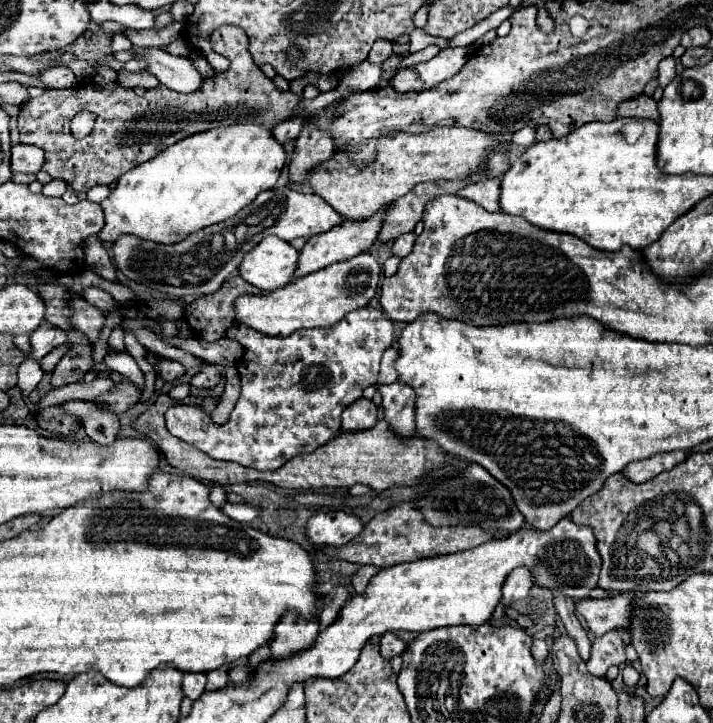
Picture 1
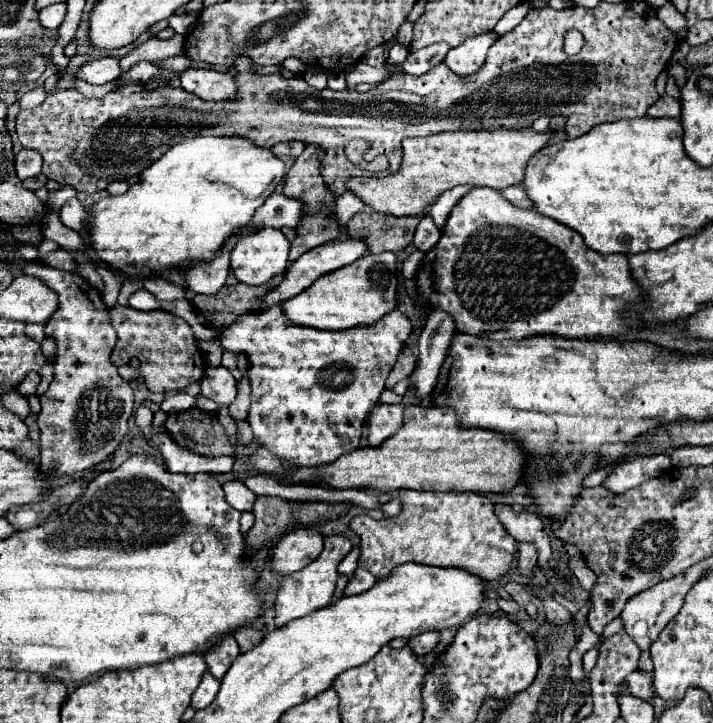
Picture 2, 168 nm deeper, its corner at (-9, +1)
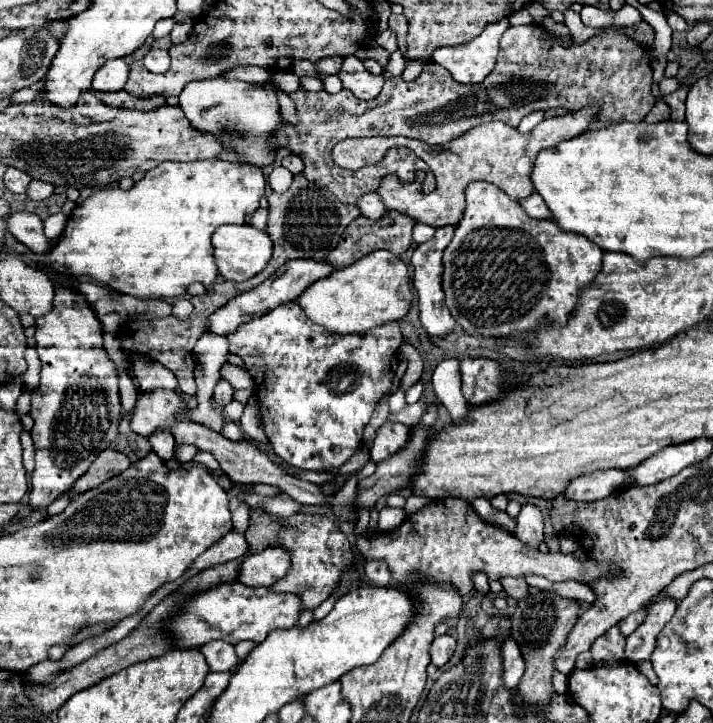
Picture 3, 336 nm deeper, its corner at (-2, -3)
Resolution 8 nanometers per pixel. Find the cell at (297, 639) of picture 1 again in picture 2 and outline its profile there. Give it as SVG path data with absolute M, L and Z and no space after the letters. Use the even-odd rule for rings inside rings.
M341 534L327 536L323 542L323 552L315 558L315 562L305 566L301 572L293 572L293 574L285 576L279 582L277 598L275 598L275 626L285 626L287 622L291 622L295 618L303 618L333 602L333 592L335 592L335 584L337 584L337 564L343 560L343 556L351 548L353 548L353 544L345 536L341 536Z

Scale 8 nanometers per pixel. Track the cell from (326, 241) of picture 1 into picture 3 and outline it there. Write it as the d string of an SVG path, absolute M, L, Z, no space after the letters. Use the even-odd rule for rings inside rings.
M298 258L294 262L286 262L286 266L282 266L282 270L278 270L278 274L272 274L272 278L262 282L254 290L248 290L236 298L232 298L226 306L222 306L218 312L214 312L208 320L208 330L214 334L220 334L220 336L226 336L226 334L234 332L240 324L256 318L256 316L262 316L280 304L296 300L312 282L326 278L332 270L334 270L334 266L330 266L328 262L312 262L310 258L308 260Z

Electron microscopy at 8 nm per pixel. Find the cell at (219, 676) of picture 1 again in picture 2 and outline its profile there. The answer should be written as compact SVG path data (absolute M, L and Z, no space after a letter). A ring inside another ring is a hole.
M225 636L211 650L205 652L205 662L209 666L209 672L217 680L221 680L237 656L239 656L239 644L235 642L233 636Z

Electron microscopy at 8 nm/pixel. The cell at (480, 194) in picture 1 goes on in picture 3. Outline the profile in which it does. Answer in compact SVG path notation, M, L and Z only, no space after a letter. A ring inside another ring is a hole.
M536 192L530 194L528 198L518 200L518 204L524 208L524 212L526 212L530 218L550 218L550 212L548 212L544 200L542 200Z

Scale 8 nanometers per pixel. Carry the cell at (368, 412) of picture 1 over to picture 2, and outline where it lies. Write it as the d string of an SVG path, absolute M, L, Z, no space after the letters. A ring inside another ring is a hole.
M379 404L371 412L369 420L369 446L379 448L403 426L403 406Z

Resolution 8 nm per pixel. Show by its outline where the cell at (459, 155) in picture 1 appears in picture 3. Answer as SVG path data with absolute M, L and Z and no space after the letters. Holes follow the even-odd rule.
M582 108L574 114L566 114L562 118L548 118L540 122L534 132L520 134L516 128L504 124L504 122L488 122L482 126L476 126L470 130L470 134L462 134L454 140L450 140L450 150L414 150L418 158L422 158L428 168L432 170L436 178L436 190L430 194L420 194L420 190L414 184L400 184L394 176L384 176L380 180L380 186L376 188L376 194L380 194L384 206L388 210L398 210L400 214L406 214L414 222L422 222L428 226L446 226L446 224L458 224L462 212L464 212L464 190L470 182L492 182L500 190L504 190L510 198L520 200L534 192L534 186L530 182L530 174L534 168L534 160L540 150L560 144L562 140L570 140L578 134L582 134L592 116L596 114L594 108Z

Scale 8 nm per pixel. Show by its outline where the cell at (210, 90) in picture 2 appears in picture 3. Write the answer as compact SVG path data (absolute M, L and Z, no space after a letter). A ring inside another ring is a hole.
M208 78L202 82L188 82L180 94L180 106L192 126L206 132L220 132L222 140L230 150L238 152L244 162L264 168L274 160L276 150L266 144L266 136L280 124L280 106L272 88L240 80Z

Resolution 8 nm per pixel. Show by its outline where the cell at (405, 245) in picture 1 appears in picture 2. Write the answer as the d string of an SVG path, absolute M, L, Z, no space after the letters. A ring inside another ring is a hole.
M425 216L417 230L415 230L415 238L413 238L413 244L417 250L421 252L429 252L437 242L439 242L439 236L441 236L441 230L433 224L433 220L429 216Z

